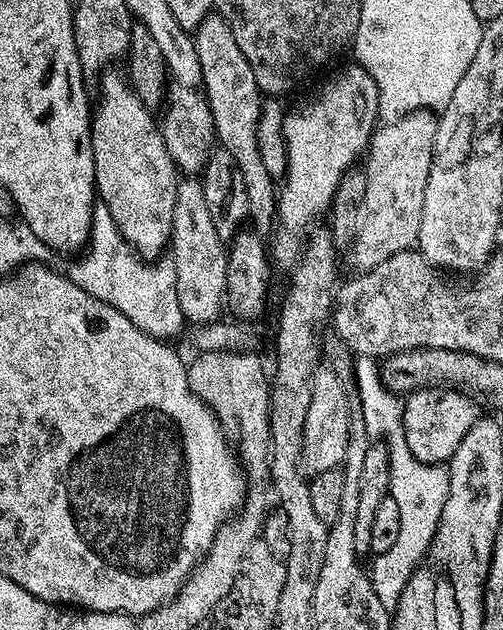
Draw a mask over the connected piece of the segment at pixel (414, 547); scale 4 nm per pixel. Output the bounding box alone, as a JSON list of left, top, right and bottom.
[353,356,450,610]

